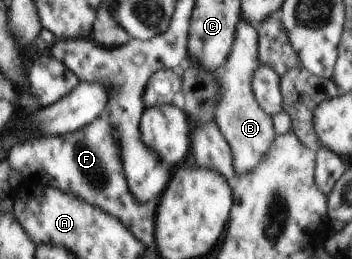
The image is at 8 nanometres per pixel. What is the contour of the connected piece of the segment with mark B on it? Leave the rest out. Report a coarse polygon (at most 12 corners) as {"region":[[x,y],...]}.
{"region":[[237,25],[215,121],[235,179],[274,141],[273,116],[254,95],[257,25]]}

